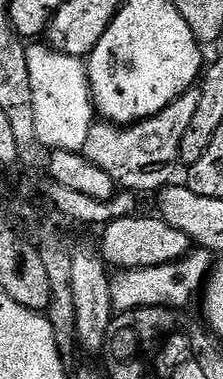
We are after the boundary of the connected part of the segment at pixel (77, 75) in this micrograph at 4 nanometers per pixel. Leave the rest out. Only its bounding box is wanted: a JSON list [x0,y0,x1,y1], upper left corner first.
[27,43,94,150]

